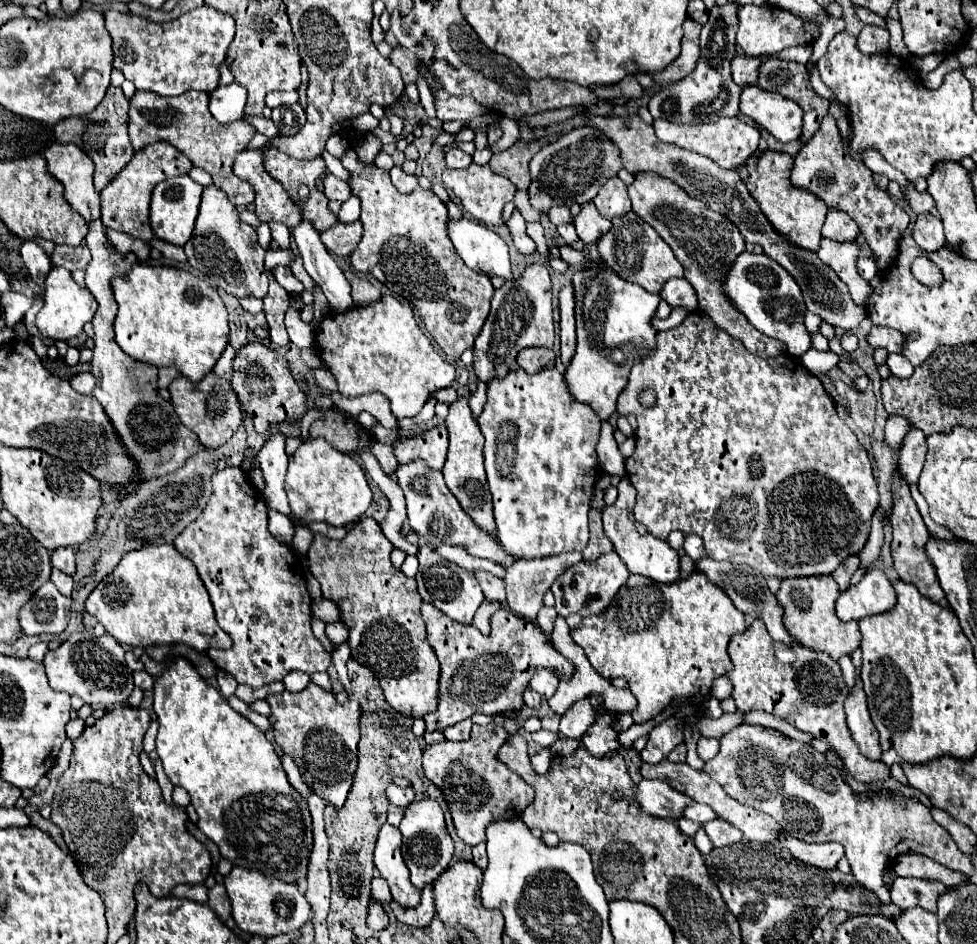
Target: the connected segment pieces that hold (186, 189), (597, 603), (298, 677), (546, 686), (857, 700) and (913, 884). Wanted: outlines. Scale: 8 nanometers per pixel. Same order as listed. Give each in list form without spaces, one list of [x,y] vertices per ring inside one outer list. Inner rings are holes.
[[[187,174],[173,176],[165,182],[159,182],[153,190],[151,206],[149,206],[149,222],[151,222],[153,236],[175,246],[185,246],[185,242],[193,234],[193,226],[195,226],[195,218],[197,218],[197,210],[201,202],[201,192],[203,192],[203,186],[193,182]]]
[[[617,552],[603,554],[597,560],[581,560],[577,566],[565,570],[565,574],[557,578],[557,582],[553,582],[551,592],[555,596],[555,608],[563,618],[569,614],[581,614],[581,616],[601,614],[607,610],[613,596],[627,582],[627,578],[629,578],[629,570]]]
[[[291,672],[285,680],[285,688],[291,692],[299,692],[309,684],[309,676],[305,672]]]
[[[541,668],[541,670],[537,670],[537,674],[531,678],[529,684],[531,684],[531,686],[543,686],[543,698],[551,698],[551,696],[555,694],[555,690],[557,690],[559,678],[557,678],[557,674],[555,674],[553,670]]]
[[[859,672],[855,676],[855,686],[851,688],[851,694],[845,700],[845,714],[847,714],[847,724],[851,730],[851,736],[857,742],[861,754],[865,758],[879,758],[881,748],[879,748],[877,728],[873,726],[873,722],[869,718],[867,700],[865,700],[863,682],[859,678]]]
[[[895,878],[891,900],[901,910],[921,906],[929,912],[937,910],[937,898],[947,890],[945,884],[927,878]]]

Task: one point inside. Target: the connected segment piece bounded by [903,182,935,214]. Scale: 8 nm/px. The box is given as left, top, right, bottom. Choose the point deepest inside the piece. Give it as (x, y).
(920, 201)

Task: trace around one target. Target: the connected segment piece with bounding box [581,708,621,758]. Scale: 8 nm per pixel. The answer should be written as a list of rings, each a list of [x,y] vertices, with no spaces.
[[[599,708],[597,710],[597,722],[587,730],[587,734],[581,740],[585,750],[589,750],[597,758],[607,756],[607,754],[621,748],[617,744],[617,732],[611,726],[613,720],[615,720],[615,714],[607,712],[605,708]]]

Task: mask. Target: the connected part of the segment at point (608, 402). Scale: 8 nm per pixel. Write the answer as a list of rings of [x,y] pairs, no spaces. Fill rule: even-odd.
[[[611,268],[579,270],[573,274],[571,282],[575,288],[577,348],[563,378],[569,386],[569,394],[573,394],[577,402],[591,406],[601,422],[607,422],[615,412],[631,366],[655,346],[657,332],[651,326],[651,318],[661,298],[637,284],[629,284]]]

